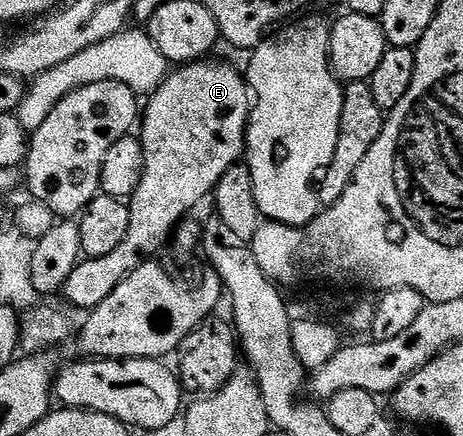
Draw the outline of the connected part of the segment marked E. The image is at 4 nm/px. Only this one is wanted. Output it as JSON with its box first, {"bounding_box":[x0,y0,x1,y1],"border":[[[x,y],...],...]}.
{"bounding_box":[62,58,253,310],"border":[[[204,58],[201,60],[192,60],[190,64],[176,67],[174,70],[168,71],[167,76],[160,82],[159,88],[155,92],[150,93],[151,100],[141,112],[141,128],[143,124],[143,132],[141,131],[141,139],[143,141],[143,153],[145,154],[145,170],[141,174],[141,186],[137,186],[137,190],[129,198],[129,234],[125,234],[125,242],[121,242],[121,246],[117,246],[117,250],[113,250],[110,254],[105,254],[101,258],[83,258],[73,270],[73,274],[69,274],[69,278],[63,283],[62,295],[67,295],[67,300],[75,308],[83,308],[82,310],[90,310],[96,308],[101,302],[105,302],[105,298],[109,298],[109,294],[113,294],[113,290],[117,290],[117,286],[121,286],[121,282],[133,270],[137,270],[137,266],[148,263],[163,248],[163,243],[168,243],[169,237],[172,235],[173,229],[178,225],[179,221],[184,219],[203,199],[210,197],[215,191],[217,182],[221,178],[221,174],[225,174],[225,170],[229,170],[229,166],[240,163],[245,156],[245,133],[247,130],[247,118],[251,114],[251,106],[253,97],[247,87],[247,82],[242,71],[239,72],[231,64],[222,64],[216,58]]]}

